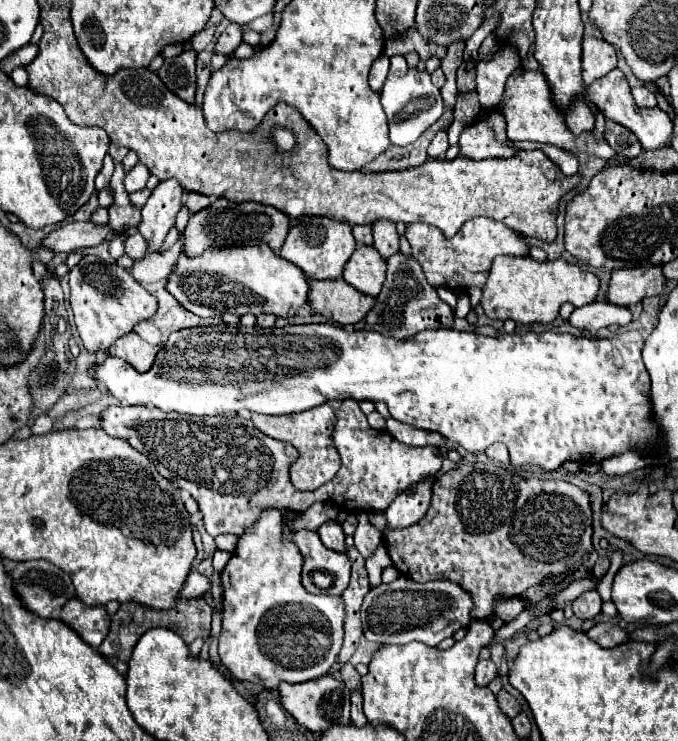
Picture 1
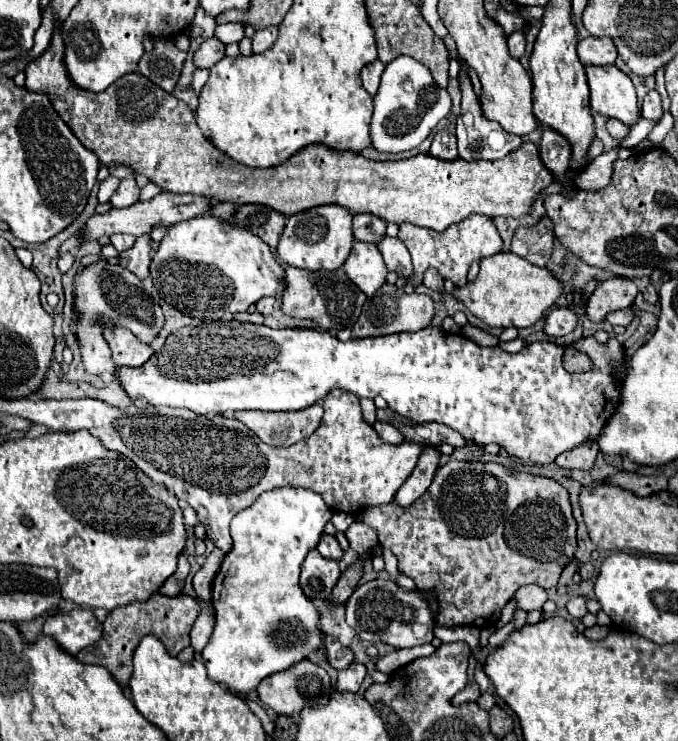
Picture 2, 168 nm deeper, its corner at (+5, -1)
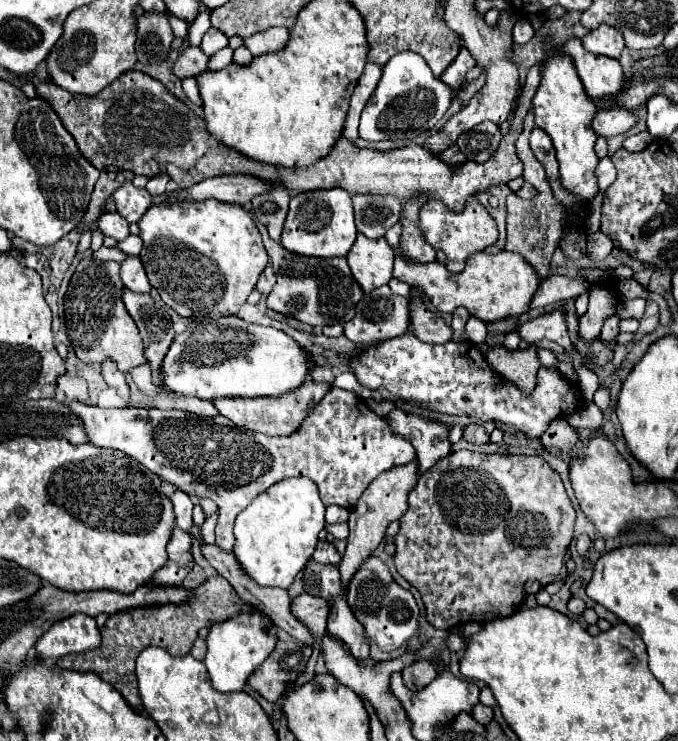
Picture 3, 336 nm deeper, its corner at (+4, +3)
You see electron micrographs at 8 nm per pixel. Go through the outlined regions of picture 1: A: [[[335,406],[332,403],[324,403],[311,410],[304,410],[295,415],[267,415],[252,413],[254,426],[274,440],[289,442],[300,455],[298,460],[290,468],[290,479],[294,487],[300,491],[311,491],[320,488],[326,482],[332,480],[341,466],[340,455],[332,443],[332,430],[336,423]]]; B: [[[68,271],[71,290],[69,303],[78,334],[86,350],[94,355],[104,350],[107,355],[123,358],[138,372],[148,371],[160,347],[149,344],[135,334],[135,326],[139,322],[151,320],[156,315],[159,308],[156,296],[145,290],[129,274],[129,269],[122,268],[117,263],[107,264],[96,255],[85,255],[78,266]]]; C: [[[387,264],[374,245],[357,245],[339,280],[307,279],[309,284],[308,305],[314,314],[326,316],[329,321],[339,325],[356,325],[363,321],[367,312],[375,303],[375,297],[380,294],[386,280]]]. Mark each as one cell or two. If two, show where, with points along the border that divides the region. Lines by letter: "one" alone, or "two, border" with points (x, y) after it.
A: one
B: two, border (134, 331), (121, 335), (108, 349), (109, 354)
C: two, border (342, 278), (363, 293), (374, 297)

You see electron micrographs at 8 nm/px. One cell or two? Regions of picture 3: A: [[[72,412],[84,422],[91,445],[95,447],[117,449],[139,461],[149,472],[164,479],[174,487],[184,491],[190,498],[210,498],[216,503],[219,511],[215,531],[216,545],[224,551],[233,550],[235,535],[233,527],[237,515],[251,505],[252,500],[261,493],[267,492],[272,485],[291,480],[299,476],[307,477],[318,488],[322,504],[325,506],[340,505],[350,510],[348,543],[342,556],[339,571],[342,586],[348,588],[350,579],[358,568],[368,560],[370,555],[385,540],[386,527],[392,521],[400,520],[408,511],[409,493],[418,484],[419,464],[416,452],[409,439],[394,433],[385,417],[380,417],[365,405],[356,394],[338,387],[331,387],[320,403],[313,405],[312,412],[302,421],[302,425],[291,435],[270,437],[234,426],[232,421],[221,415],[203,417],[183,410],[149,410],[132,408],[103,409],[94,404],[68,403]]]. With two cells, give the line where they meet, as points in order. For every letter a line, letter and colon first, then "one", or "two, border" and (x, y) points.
A: two, border (416, 458), (384, 470), (363, 491), (356, 504), (350, 510)

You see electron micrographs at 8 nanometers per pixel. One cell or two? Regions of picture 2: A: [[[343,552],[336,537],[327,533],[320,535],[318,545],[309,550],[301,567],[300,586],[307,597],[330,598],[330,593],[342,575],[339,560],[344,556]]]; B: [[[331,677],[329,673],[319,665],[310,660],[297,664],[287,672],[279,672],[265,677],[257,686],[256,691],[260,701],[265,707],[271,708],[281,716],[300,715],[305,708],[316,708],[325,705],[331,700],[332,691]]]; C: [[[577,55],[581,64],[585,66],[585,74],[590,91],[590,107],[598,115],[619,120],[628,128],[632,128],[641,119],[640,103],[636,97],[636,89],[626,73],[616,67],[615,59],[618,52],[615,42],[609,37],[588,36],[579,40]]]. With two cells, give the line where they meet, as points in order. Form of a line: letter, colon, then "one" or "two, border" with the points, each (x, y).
A: two, border (316, 547), (324, 556), (338, 561)
B: one
C: two, border (613, 64), (588, 64), (585, 66)

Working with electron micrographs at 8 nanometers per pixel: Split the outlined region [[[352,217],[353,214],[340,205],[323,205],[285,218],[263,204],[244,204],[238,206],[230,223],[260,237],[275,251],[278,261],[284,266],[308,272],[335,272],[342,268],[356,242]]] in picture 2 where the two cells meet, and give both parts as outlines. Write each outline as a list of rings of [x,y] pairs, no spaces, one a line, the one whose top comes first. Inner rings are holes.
[[[244,204],[238,206],[230,223],[257,235],[275,251],[283,234],[286,218],[263,204]]]
[[[323,205],[291,215],[286,218],[283,234],[275,250],[278,261],[284,266],[308,272],[335,272],[342,268],[356,242],[352,232],[352,217],[353,214],[340,208],[340,205]]]

